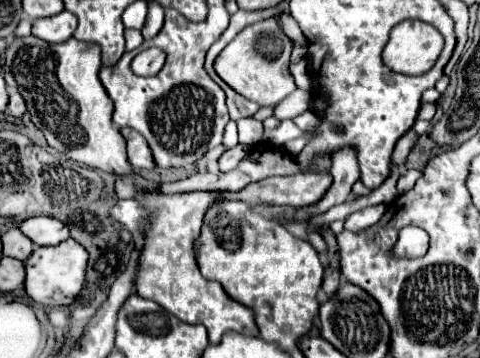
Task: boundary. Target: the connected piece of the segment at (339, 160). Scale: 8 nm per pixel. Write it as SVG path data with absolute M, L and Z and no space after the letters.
M341 147L339 151L335 151L331 159L333 159L331 167L333 185L319 203L307 207L307 213L323 213L337 203L345 203L347 197L351 195L351 185L359 179L359 163L355 161L353 147Z

